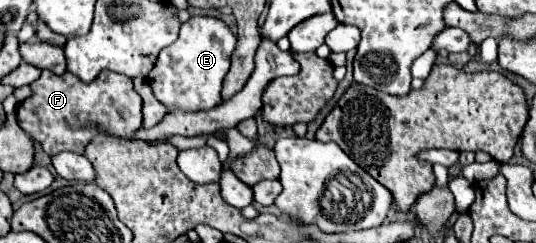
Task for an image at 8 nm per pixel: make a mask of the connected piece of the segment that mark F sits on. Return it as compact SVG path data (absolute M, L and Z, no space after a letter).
M43 70L41 78L37 78L31 88L33 96L21 102L17 108L19 124L33 140L43 146L49 156L55 156L63 150L83 154L87 142L95 136L95 130L109 132L113 136L131 136L143 124L141 96L133 90L133 80L117 72L105 70L93 82L85 84L71 72L57 76L49 70Z

